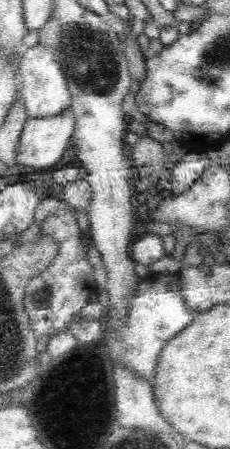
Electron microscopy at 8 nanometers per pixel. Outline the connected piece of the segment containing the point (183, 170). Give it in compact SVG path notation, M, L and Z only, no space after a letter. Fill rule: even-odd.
M205 151L190 152L177 158L169 173L170 184L165 187L166 192L171 195L186 192L203 175L208 164Z

